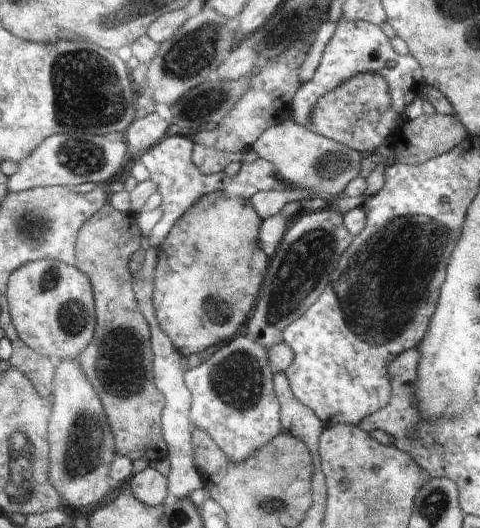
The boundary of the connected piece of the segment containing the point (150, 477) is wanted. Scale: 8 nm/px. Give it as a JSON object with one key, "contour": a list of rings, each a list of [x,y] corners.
{"contour":[[[148,466],[136,473],[129,484],[140,501],[154,507],[165,505],[171,500],[169,476]]]}

